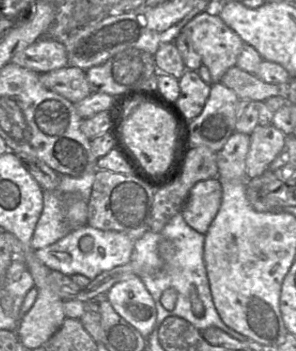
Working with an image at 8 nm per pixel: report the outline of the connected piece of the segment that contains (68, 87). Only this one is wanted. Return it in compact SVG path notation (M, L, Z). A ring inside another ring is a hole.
M66 66L39 73L39 80L46 88L72 103L77 103L92 94L85 70L78 67Z

